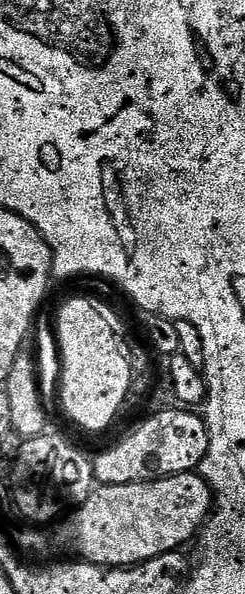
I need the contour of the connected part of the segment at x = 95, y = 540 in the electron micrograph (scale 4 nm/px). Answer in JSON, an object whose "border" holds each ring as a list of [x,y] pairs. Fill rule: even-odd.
{"border":[[[183,472],[177,476],[162,476],[155,480],[140,480],[136,484],[105,484],[97,487],[87,501],[79,505],[78,510],[73,511],[72,517],[68,520],[68,536],[72,539],[72,544],[77,548],[79,555],[91,561],[93,564],[106,564],[112,568],[120,568],[123,566],[131,566],[141,564],[150,558],[158,558],[167,552],[175,552],[184,544],[192,535],[199,533],[203,529],[206,521],[209,519],[210,513],[214,508],[214,489],[203,475],[196,472]]]}

